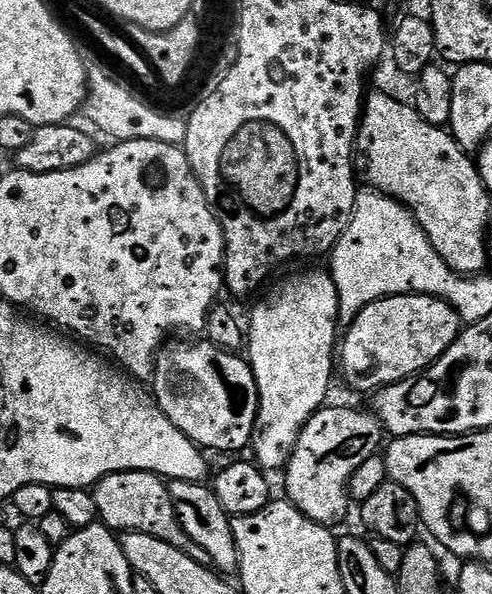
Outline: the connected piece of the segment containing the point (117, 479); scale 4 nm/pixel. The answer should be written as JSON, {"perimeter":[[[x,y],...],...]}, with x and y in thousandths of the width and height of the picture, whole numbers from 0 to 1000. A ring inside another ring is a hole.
{"perimeter":[[[240,793],[215,800],[193,815],[189,832],[209,886],[224,887],[236,897],[254,894],[303,897],[303,904],[319,904],[368,924],[384,938],[392,938],[392,944],[415,951],[427,949],[425,931],[411,928],[366,884],[341,815],[309,793]]]}

